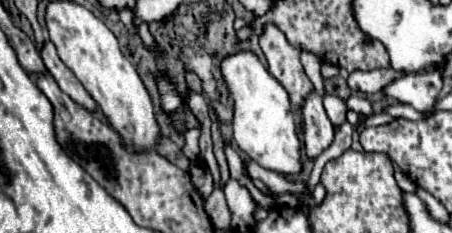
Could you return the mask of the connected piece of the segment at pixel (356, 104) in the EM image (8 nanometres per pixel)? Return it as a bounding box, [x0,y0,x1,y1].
[346,94,374,116]

